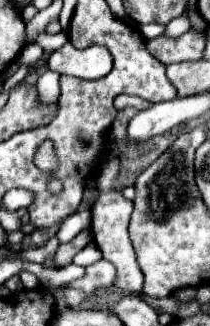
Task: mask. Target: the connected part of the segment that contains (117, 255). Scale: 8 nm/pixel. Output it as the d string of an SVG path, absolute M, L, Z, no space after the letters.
M103 187L101 195L97 197L97 201L91 207L91 231L93 231L93 241L95 245L101 249L103 257L107 261L113 261L117 267L117 277L115 277L115 287L123 289L125 293L139 293L143 287L143 273L137 267L137 259L135 259L135 251L133 245L129 241L129 233L127 233L127 225L129 225L129 215L133 211L133 203L127 201L121 191L113 189L113 187Z

